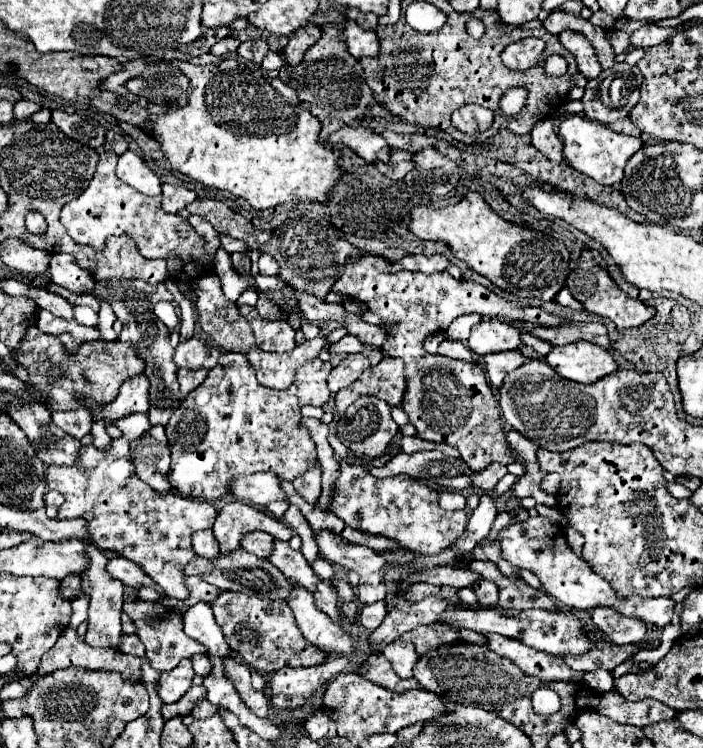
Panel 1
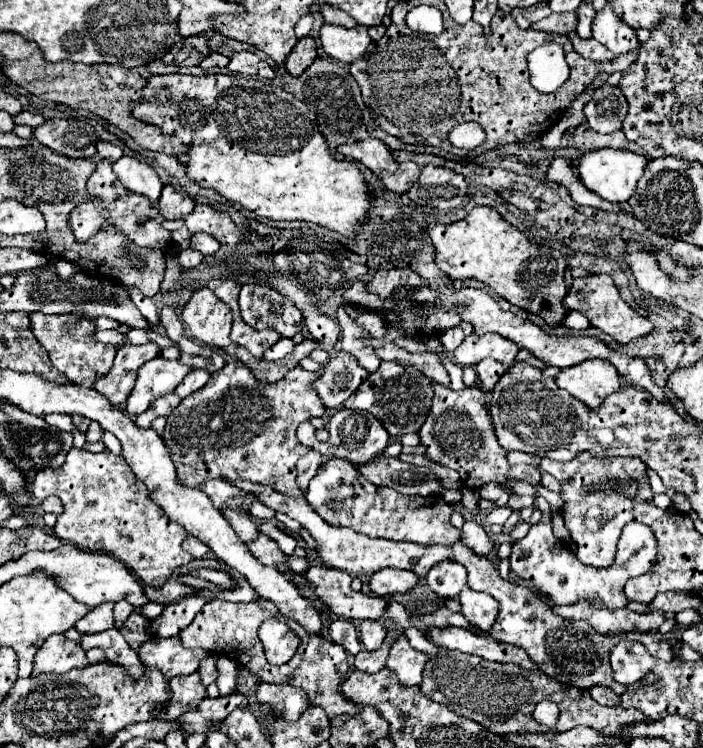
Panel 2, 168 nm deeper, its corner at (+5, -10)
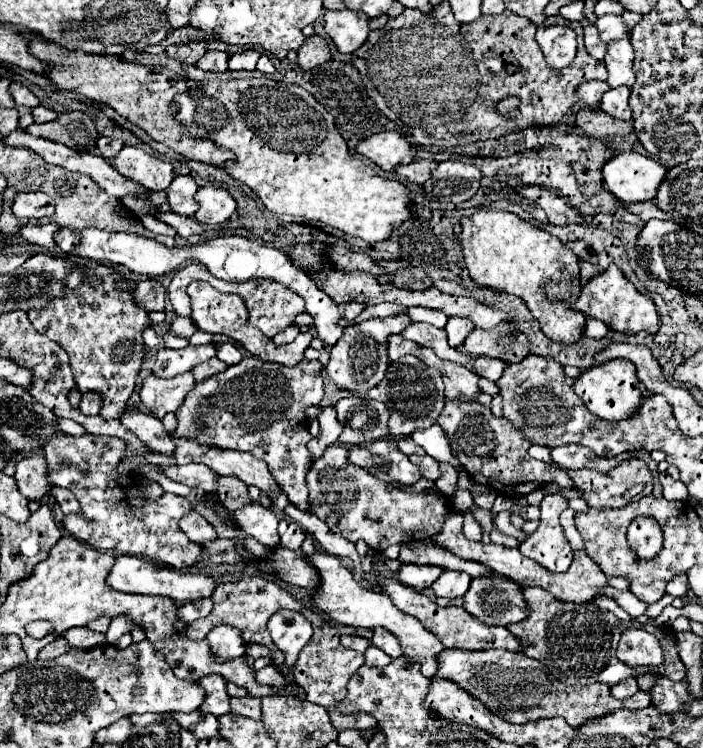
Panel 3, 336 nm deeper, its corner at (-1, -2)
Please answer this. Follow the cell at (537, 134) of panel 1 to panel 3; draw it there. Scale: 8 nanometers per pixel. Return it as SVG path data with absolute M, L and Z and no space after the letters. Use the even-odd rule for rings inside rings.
M649 201L649 203L633 203L633 205L625 205L631 213L635 213L635 215L639 215L643 221L649 221L651 217L657 217L657 219L665 219L665 215L663 215L663 211L653 203L653 201Z

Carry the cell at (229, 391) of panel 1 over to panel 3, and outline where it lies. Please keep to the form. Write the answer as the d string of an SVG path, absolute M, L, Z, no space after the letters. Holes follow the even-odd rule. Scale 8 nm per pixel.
M243 357L241 363L227 367L223 373L215 375L215 379L219 387L209 397L199 393L201 383L189 391L175 413L179 421L175 435L195 439L203 445L255 455L267 463L289 503L301 511L309 511L305 475L311 467L311 455L307 451L311 433L305 409L309 405L319 405L323 399L321 363L303 359L295 367L285 367L257 357Z

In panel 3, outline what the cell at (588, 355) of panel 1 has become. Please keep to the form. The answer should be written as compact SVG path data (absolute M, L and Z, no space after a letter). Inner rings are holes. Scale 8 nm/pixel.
M615 359L605 365L597 365L583 371L583 375L575 381L575 393L591 413L595 413L605 421L621 421L633 417L641 407L641 399L643 399L637 371L633 363L629 363L627 359Z

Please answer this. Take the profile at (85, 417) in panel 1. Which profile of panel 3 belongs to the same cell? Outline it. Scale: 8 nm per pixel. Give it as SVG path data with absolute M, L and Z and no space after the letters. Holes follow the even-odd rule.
M89 391L89 393L83 393L83 399L81 399L81 405L79 409L85 413L85 415L97 415L99 409L103 405L103 399L99 393L95 391Z

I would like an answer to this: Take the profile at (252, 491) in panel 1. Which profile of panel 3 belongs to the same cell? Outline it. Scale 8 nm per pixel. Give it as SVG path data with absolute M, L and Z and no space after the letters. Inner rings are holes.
M167 465L161 467L161 473L169 479L183 483L187 487L201 487L203 491L215 491L217 489L217 475L205 467L205 465Z

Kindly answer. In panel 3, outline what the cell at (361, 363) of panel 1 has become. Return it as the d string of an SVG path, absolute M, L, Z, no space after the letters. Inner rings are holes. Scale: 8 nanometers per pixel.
M397 315L397 317L387 317L387 319L369 319L351 327L343 329L343 337L337 341L337 345L331 349L331 359L327 365L327 375L331 383L335 383L341 389L347 389L355 395L367 393L371 387L381 383L387 367L389 367L389 357L387 357L387 343L389 337L395 333L397 335L409 325L411 319L407 315Z

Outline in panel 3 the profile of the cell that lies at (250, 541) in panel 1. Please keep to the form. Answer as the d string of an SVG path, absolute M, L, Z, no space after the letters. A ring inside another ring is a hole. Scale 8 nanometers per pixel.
M223 475L217 477L217 495L229 511L241 509L247 503L251 503L249 493L247 493L247 485L241 483L239 479L233 479L233 477L223 477Z

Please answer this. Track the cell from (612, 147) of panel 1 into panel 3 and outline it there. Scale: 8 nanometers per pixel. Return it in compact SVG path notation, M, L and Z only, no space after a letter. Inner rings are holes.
M621 151L603 167L603 181L621 203L653 201L665 175L663 165L635 151Z

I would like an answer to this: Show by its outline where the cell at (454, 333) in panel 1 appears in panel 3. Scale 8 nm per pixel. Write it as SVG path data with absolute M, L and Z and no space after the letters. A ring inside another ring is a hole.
M449 317L447 325L445 325L445 331L449 335L449 345L451 347L461 347L465 337L473 331L473 323L469 319L461 319L461 317Z

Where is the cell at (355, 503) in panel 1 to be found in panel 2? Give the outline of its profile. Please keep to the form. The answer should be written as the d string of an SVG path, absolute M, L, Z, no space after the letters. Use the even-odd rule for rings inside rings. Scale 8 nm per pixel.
M327 459L309 483L307 503L331 525L349 527L367 537L381 537L393 541L409 541L419 545L451 545L461 541L461 531L449 521L453 505L441 497L411 497L391 491L387 487L377 493L367 493L357 483L355 467L345 459Z

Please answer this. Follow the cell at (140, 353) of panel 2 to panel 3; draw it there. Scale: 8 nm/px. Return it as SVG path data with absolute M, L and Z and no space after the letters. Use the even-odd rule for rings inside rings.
M175 317L175 321L171 323L171 331L179 337L191 337L197 331L197 327L189 317Z

